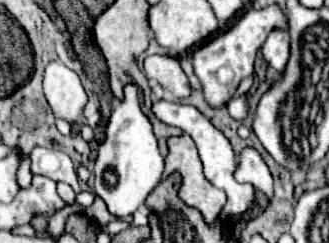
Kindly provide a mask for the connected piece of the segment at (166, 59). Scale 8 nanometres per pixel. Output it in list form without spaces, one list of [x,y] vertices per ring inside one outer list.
[[[149,56],[145,58],[145,74],[147,78],[157,80],[165,90],[169,90],[175,98],[187,98],[191,94],[189,80],[173,56]]]

